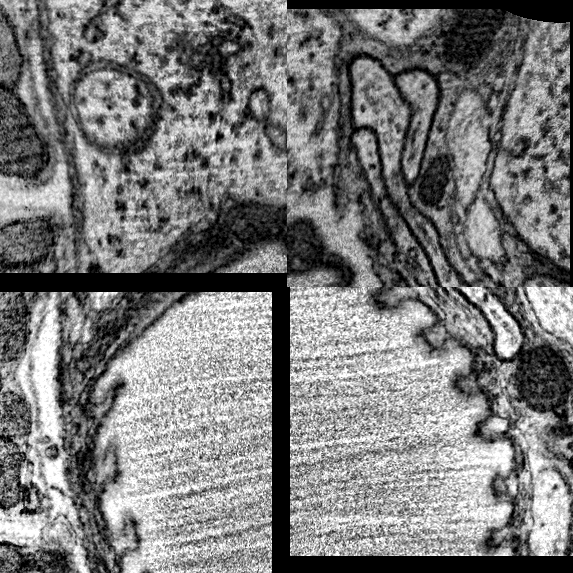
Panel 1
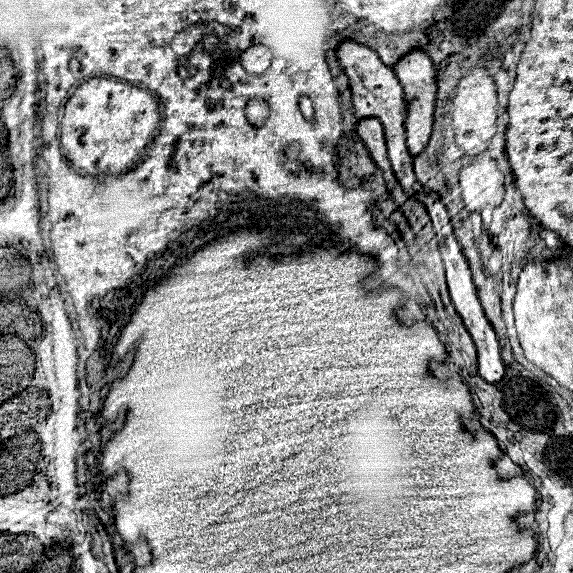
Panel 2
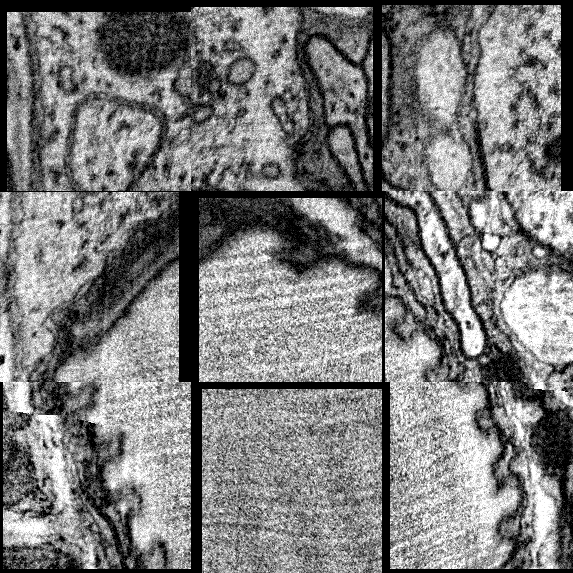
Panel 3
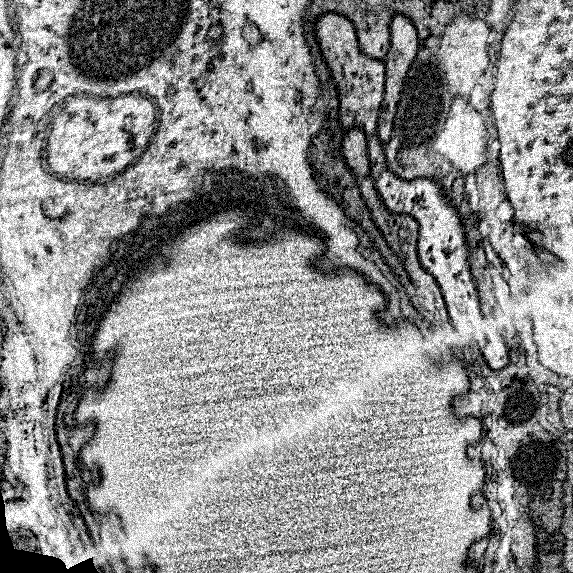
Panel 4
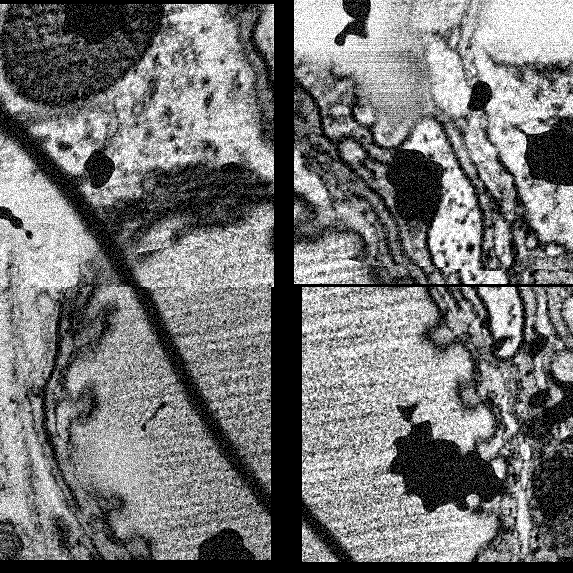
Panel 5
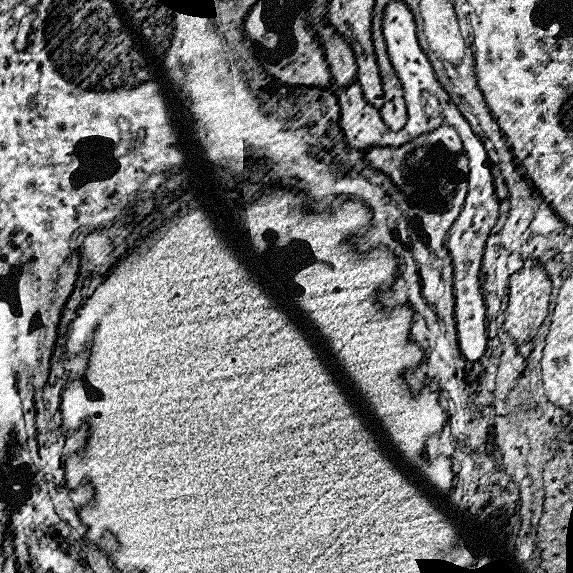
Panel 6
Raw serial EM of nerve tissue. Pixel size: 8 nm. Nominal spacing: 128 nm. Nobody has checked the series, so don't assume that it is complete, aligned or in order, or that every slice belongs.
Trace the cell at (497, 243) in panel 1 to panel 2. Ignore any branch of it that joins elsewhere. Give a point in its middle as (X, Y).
(482, 185)

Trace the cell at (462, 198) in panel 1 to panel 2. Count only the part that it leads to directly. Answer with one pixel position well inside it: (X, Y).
(475, 118)

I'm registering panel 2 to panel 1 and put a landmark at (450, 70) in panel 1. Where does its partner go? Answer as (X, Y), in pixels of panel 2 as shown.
(459, 65)

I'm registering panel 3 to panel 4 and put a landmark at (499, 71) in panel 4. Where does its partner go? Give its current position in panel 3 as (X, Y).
(475, 57)

